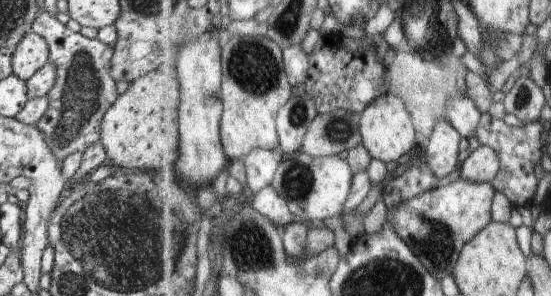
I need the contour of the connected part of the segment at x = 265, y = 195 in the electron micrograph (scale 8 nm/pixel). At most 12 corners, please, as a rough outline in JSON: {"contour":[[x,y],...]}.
{"contour":[[273,185],[254,196],[254,205],[282,228],[298,221]]}

